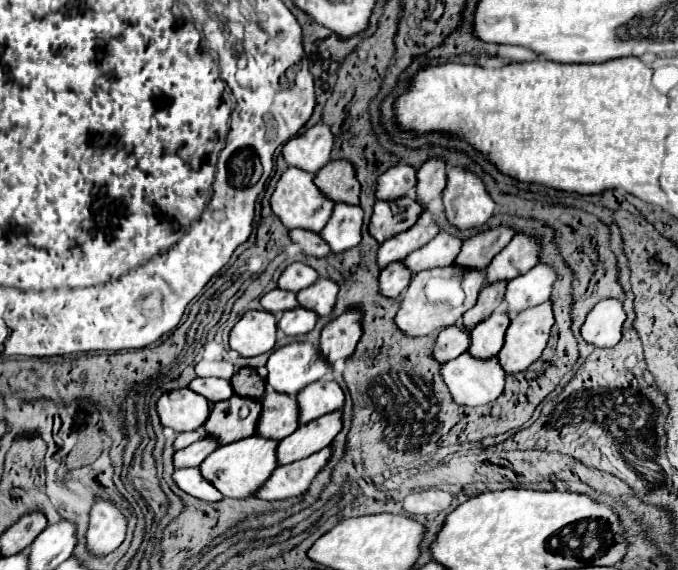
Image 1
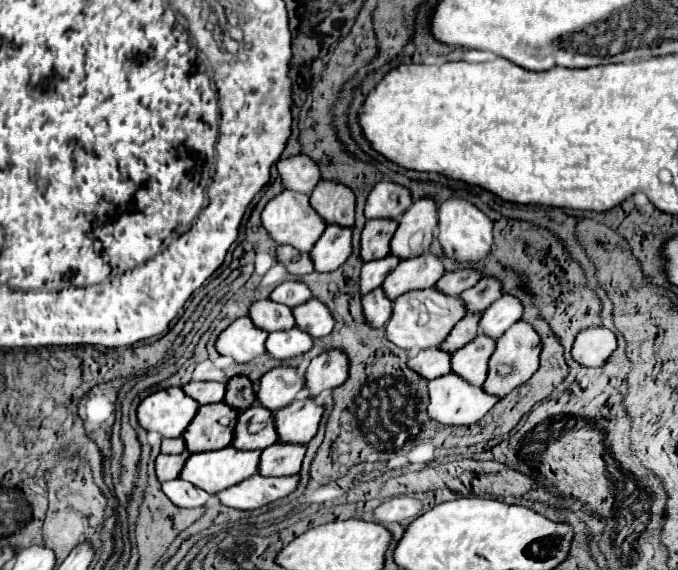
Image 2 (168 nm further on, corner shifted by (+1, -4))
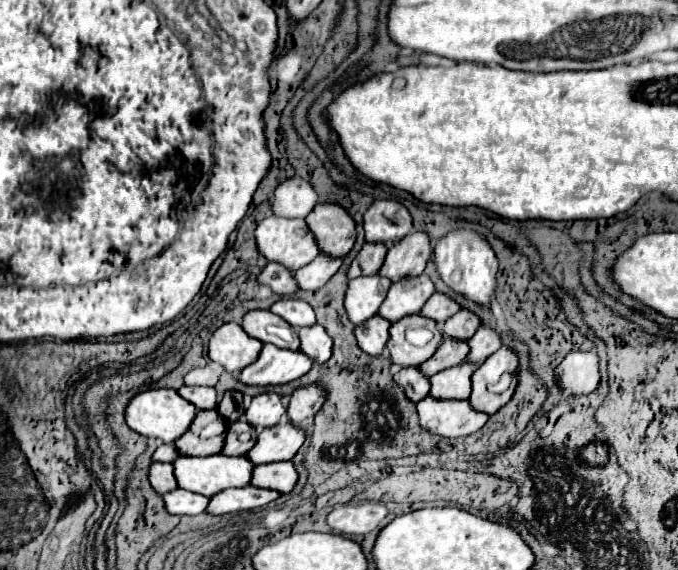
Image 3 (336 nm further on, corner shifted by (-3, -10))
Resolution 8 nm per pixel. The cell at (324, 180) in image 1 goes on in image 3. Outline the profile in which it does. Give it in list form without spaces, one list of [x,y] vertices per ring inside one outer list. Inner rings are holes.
[[[319,203],[307,215],[307,225],[317,241],[319,253],[345,257],[355,243],[355,221],[335,203]]]

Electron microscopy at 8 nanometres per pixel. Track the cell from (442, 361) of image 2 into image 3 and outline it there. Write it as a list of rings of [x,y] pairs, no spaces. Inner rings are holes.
[[[403,367],[399,373],[393,375],[393,379],[405,389],[407,399],[411,399],[413,403],[429,395],[429,389],[431,389],[429,379],[417,367]]]

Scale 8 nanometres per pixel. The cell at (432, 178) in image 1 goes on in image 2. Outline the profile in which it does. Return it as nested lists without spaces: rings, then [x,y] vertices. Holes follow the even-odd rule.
[[[433,197],[417,199],[409,211],[399,219],[399,227],[391,241],[391,253],[409,259],[427,251],[433,229],[437,225],[437,203]]]

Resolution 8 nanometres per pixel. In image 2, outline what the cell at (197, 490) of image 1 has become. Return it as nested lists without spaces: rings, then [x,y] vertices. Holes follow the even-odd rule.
[[[173,479],[163,483],[163,493],[177,505],[177,507],[203,507],[209,501],[209,493],[203,489],[183,481],[183,479]]]

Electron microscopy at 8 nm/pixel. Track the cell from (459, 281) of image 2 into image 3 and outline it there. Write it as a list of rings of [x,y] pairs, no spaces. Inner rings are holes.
[[[433,293],[427,299],[427,303],[423,305],[421,315],[427,317],[427,319],[431,319],[431,321],[435,321],[435,323],[443,323],[449,317],[453,317],[457,311],[459,311],[459,305],[453,299],[445,297],[441,293]]]

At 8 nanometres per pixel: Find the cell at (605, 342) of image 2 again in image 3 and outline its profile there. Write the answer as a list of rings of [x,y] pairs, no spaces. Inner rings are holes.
[[[573,351],[569,353],[559,367],[555,369],[557,385],[563,393],[571,393],[573,397],[589,395],[599,385],[599,369],[597,355],[593,351]]]

